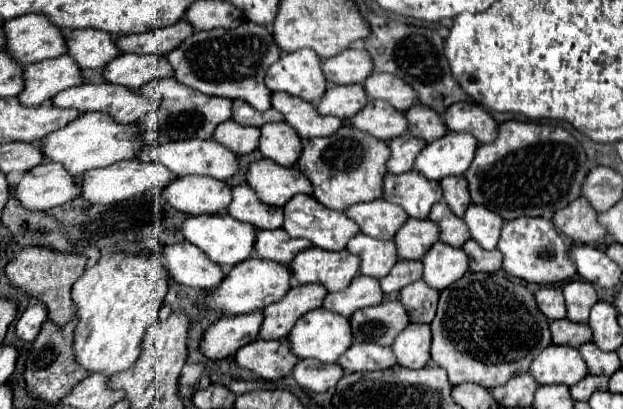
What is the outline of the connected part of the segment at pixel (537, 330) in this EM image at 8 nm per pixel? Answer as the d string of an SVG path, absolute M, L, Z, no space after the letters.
M464 274L460 280L442 290L436 316L430 322L430 330L432 362L448 372L448 380L454 386L464 382L474 382L484 388L502 386L512 376L528 372L530 360L534 360L534 356L550 344L548 318L538 312L538 306L534 304L534 294L524 284L516 284L504 274Z

